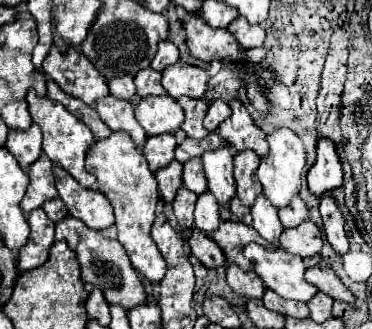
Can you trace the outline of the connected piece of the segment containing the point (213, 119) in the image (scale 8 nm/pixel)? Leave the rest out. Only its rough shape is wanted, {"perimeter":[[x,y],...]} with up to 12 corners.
{"perimeter":[[222,99],[210,103],[204,127],[218,131],[226,117],[232,115],[228,103]]}

